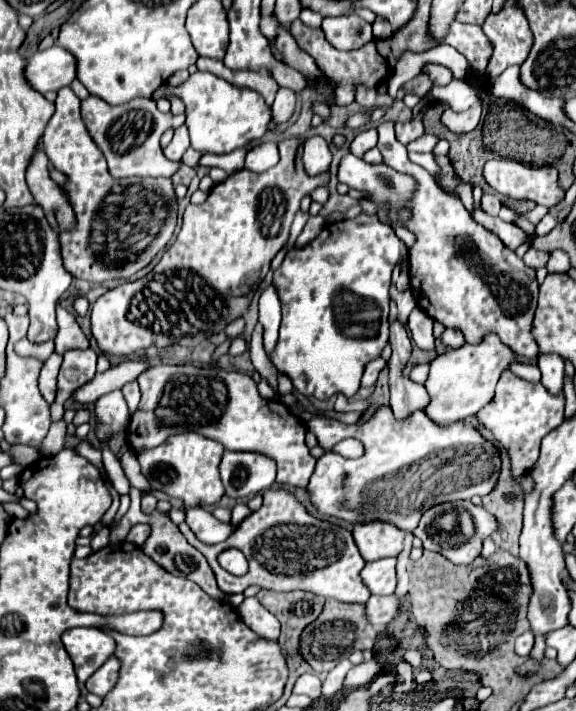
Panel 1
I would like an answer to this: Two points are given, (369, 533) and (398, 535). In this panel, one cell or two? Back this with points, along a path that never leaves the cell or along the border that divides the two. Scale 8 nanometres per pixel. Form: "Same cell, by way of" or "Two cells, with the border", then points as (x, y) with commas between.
Same cell, by way of (383, 539)

